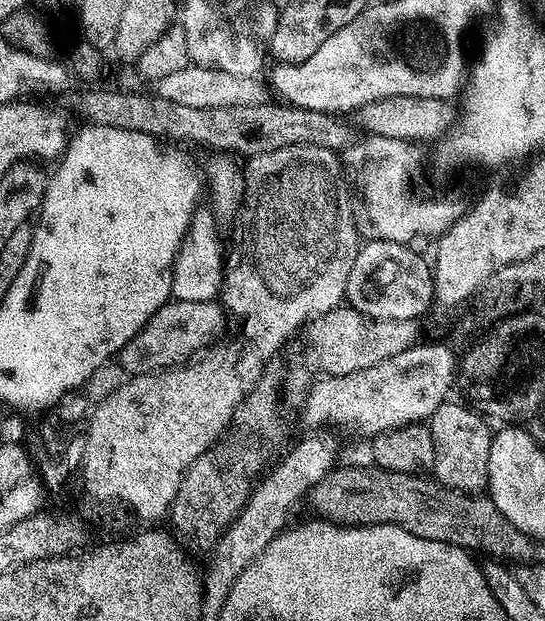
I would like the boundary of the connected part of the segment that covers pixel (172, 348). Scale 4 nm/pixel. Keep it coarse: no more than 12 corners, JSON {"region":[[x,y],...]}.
{"region":[[169,300],[120,349],[131,377],[175,369],[224,322],[217,301]]}

